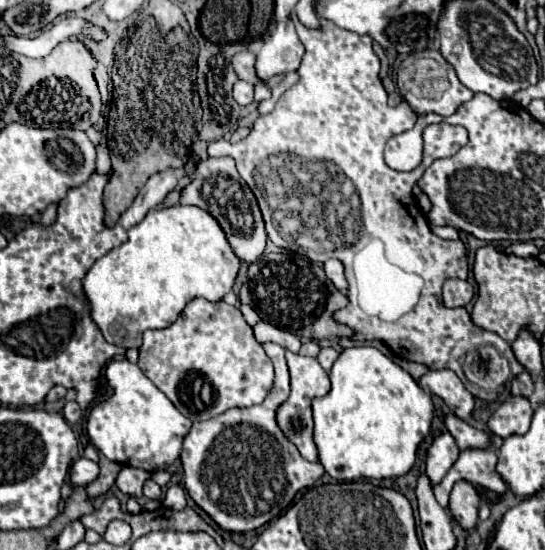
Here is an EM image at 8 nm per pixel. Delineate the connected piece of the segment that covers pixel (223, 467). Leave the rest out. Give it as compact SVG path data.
M265 342L261 346L275 366L275 382L267 398L257 406L231 408L215 418L193 422L191 432L183 440L181 464L185 472L187 492L195 500L195 504L201 506L227 532L249 532L271 522L293 502L295 494L301 488L311 488L315 480L323 474L323 466L319 462L307 462L301 458L299 450L285 438L275 420L275 410L289 396L289 370L285 362L285 348L271 342Z

